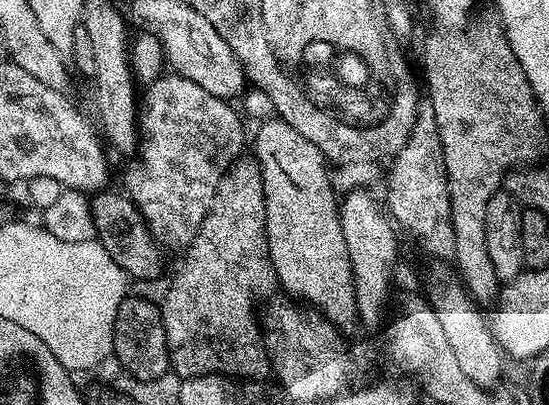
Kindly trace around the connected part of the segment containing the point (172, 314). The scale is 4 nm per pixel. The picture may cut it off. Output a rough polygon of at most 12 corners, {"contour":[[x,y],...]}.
{"contour":[[256,157],[159,298],[172,373],[268,375],[279,283]]}

